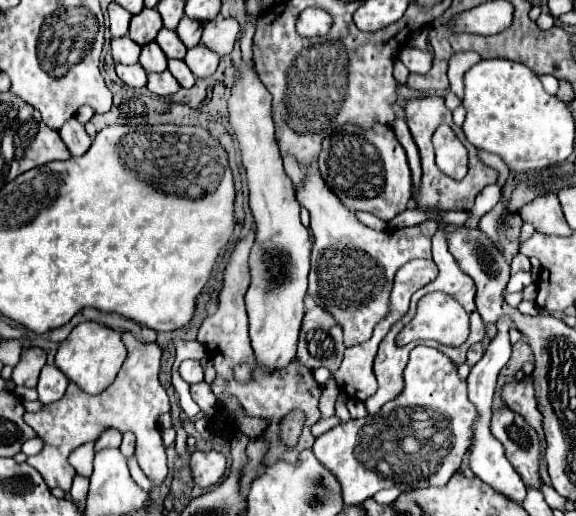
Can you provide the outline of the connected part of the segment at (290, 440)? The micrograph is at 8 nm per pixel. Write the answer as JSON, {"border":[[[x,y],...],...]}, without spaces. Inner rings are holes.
{"border":[[[293,410],[289,412],[281,422],[279,422],[279,438],[287,448],[297,446],[297,440],[301,436],[305,424],[305,414],[301,410]]]}

